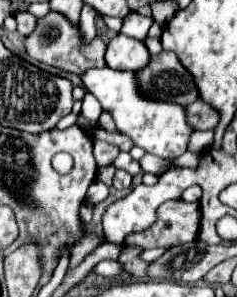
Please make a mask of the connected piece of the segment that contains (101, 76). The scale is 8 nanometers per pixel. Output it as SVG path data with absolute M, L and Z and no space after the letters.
M109 67L89 69L81 75L83 87L97 97L103 109L109 109L117 131L129 135L135 145L143 147L147 153L153 153L163 159L175 159L187 151L189 135L193 133L187 127L185 109L173 103L159 103L143 97L135 87L135 75L131 71L115 71Z

